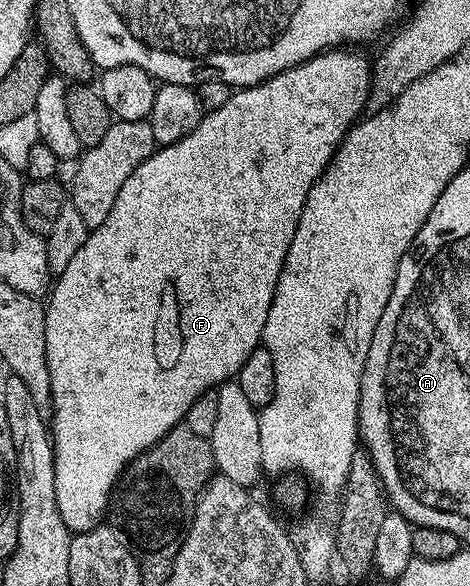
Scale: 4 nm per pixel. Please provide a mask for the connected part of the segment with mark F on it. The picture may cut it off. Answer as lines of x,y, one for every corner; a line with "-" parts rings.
328,49
322,51
320,55
313,56
312,59
305,60
301,65
290,67
288,71
283,71
279,75
267,79
263,83
236,90
229,97
229,101
225,101
225,105
221,105
221,109
206,112
201,122
197,125
197,129
193,129
193,133
181,137
181,141
171,143
167,147
159,147
148,159
141,161
141,165
137,165
137,169
133,169
133,173
129,173
129,178
125,180
125,185
121,185
121,193
117,193
117,201
113,201
113,209
109,209
109,217
105,217
105,221
101,221
101,225
90,232
81,249
78,249
77,253
73,254
73,259
69,262
69,265
54,280
53,286
49,291
51,300
46,300
45,303
47,312
45,317
45,353
47,354
49,377
51,378
49,426
51,428
51,441
55,445
57,505
65,525
73,533
87,531
90,527
96,526
102,520
99,519
102,515
104,518
111,502
111,492
114,491
116,483
119,482
119,476
123,474
123,470
127,468
128,463
143,451
151,448
157,441
161,441
161,437
165,437
165,433
169,433
169,429
180,426
189,413
190,406
198,398
207,392
214,392
223,383
234,380
239,374
241,365
245,365
245,361
249,361
249,353
253,353
253,349
257,349
262,344
265,317
269,317
269,305
273,305
273,293
277,289
277,281
281,277
281,269
285,265
285,257
289,253
289,245
293,241
293,233
297,233
297,221
301,217
301,209
309,197
309,189
313,189
313,185
322,177
324,169
335,158
335,151
341,145
341,141
347,136
347,132
351,130
356,120
364,114
367,98
371,91
371,75
372,60
370,58
366,59
359,52
359,49

